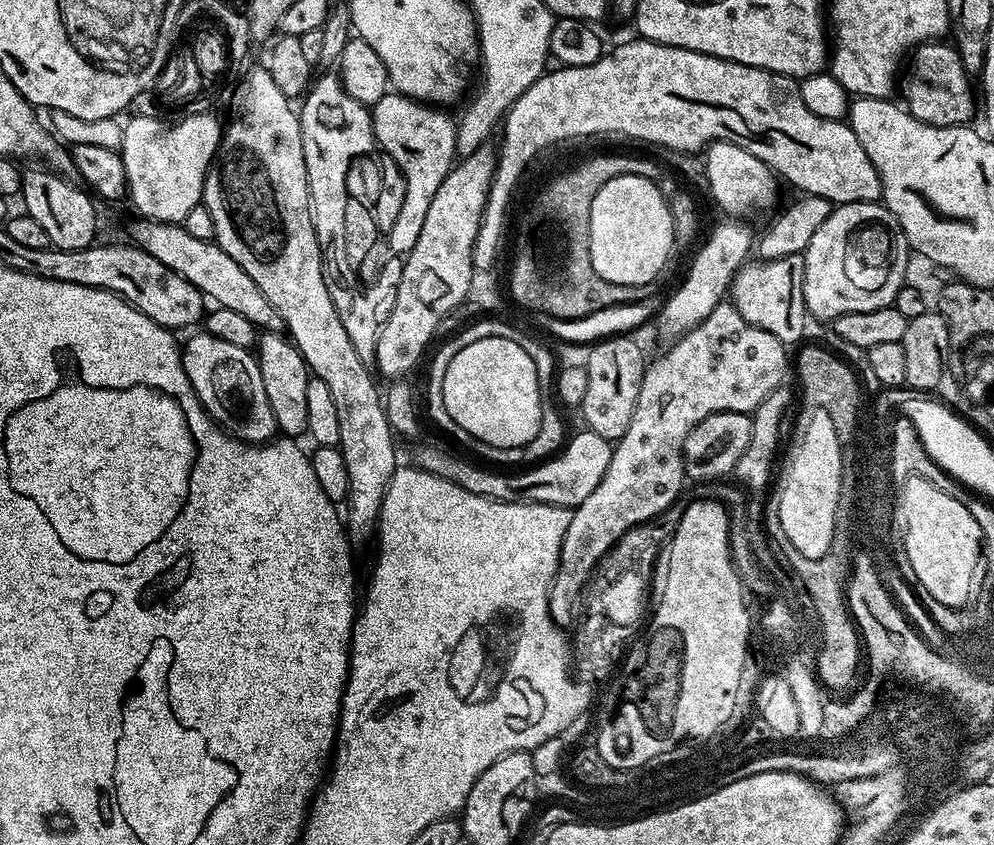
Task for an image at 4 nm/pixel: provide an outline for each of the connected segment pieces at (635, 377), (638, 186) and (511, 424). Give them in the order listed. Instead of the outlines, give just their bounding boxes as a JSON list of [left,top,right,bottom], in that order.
[[578,334,646,442],[586,175,674,285],[440,336,544,448]]

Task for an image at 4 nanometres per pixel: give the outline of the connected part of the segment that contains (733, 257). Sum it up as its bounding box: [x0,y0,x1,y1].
[655,218,754,342]

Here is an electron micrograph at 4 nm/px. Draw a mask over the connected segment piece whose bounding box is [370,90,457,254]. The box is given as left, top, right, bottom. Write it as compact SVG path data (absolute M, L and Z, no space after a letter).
M390 90L376 104L371 105L372 131L380 149L392 159L404 175L404 201L394 226L388 228L388 245L398 254L412 251L418 234L422 234L422 222L426 222L426 210L438 191L438 186L454 166L455 134L457 121L448 117L443 107L421 104L395 90Z

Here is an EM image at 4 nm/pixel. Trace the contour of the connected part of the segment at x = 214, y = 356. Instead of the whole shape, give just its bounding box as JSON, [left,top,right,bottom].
[182,331,278,444]

